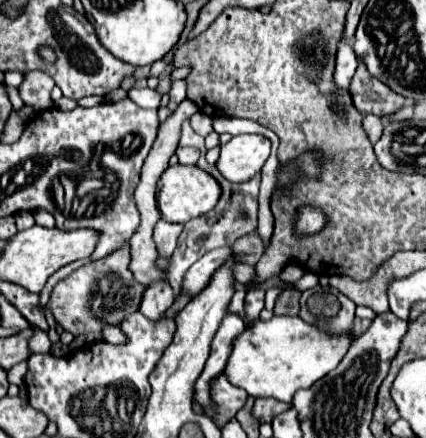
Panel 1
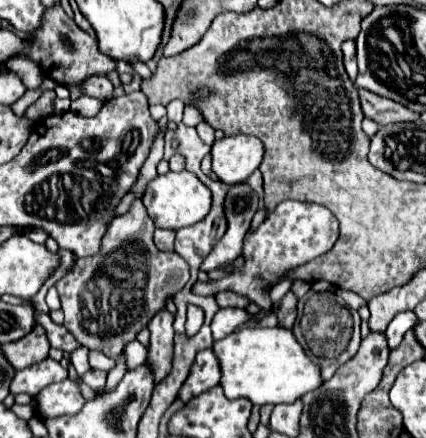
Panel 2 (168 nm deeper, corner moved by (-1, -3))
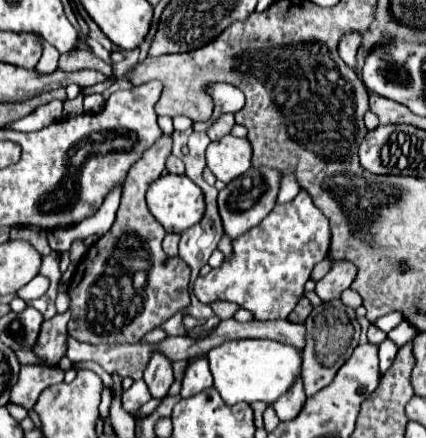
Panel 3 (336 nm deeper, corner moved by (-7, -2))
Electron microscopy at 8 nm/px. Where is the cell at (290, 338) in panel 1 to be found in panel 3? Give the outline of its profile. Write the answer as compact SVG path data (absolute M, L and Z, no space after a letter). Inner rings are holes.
M237 339L221 343L207 353L207 361L213 375L213 387L227 405L253 401L271 405L279 395L283 395L283 391L291 387L301 367L301 355L295 351L295 347L267 339Z

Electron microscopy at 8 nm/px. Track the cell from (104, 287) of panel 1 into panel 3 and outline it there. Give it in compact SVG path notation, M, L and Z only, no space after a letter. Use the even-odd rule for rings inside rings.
M163 133L129 169L111 231L87 249L73 273L67 287L71 297L69 335L81 343L135 343L189 305L191 271L179 257L167 259L163 255L161 239L165 229L157 223L151 211L147 211L145 203L147 187L163 173L171 147L173 137Z

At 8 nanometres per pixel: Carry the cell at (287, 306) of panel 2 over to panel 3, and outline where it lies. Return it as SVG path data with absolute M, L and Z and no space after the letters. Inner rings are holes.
M303 297L299 301L299 307L295 307L295 311L291 311L291 315L287 319L293 323L305 323L305 319L311 315L311 311L313 311L313 305L309 303L309 299Z

